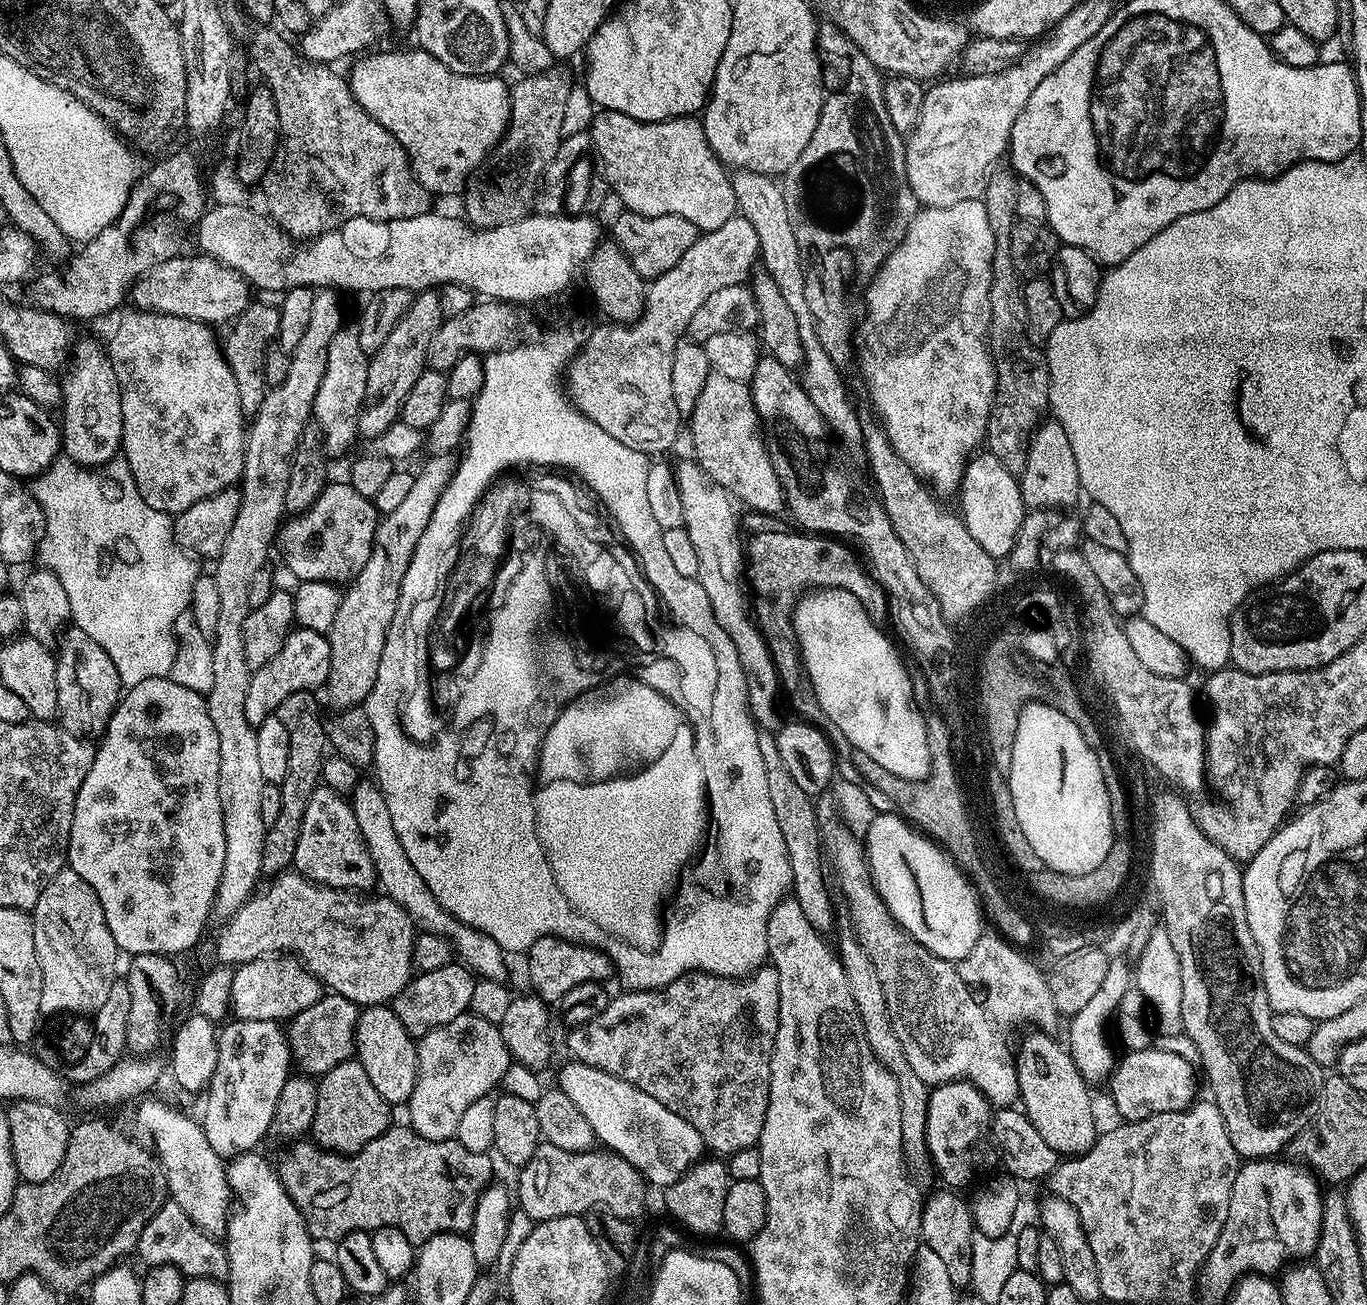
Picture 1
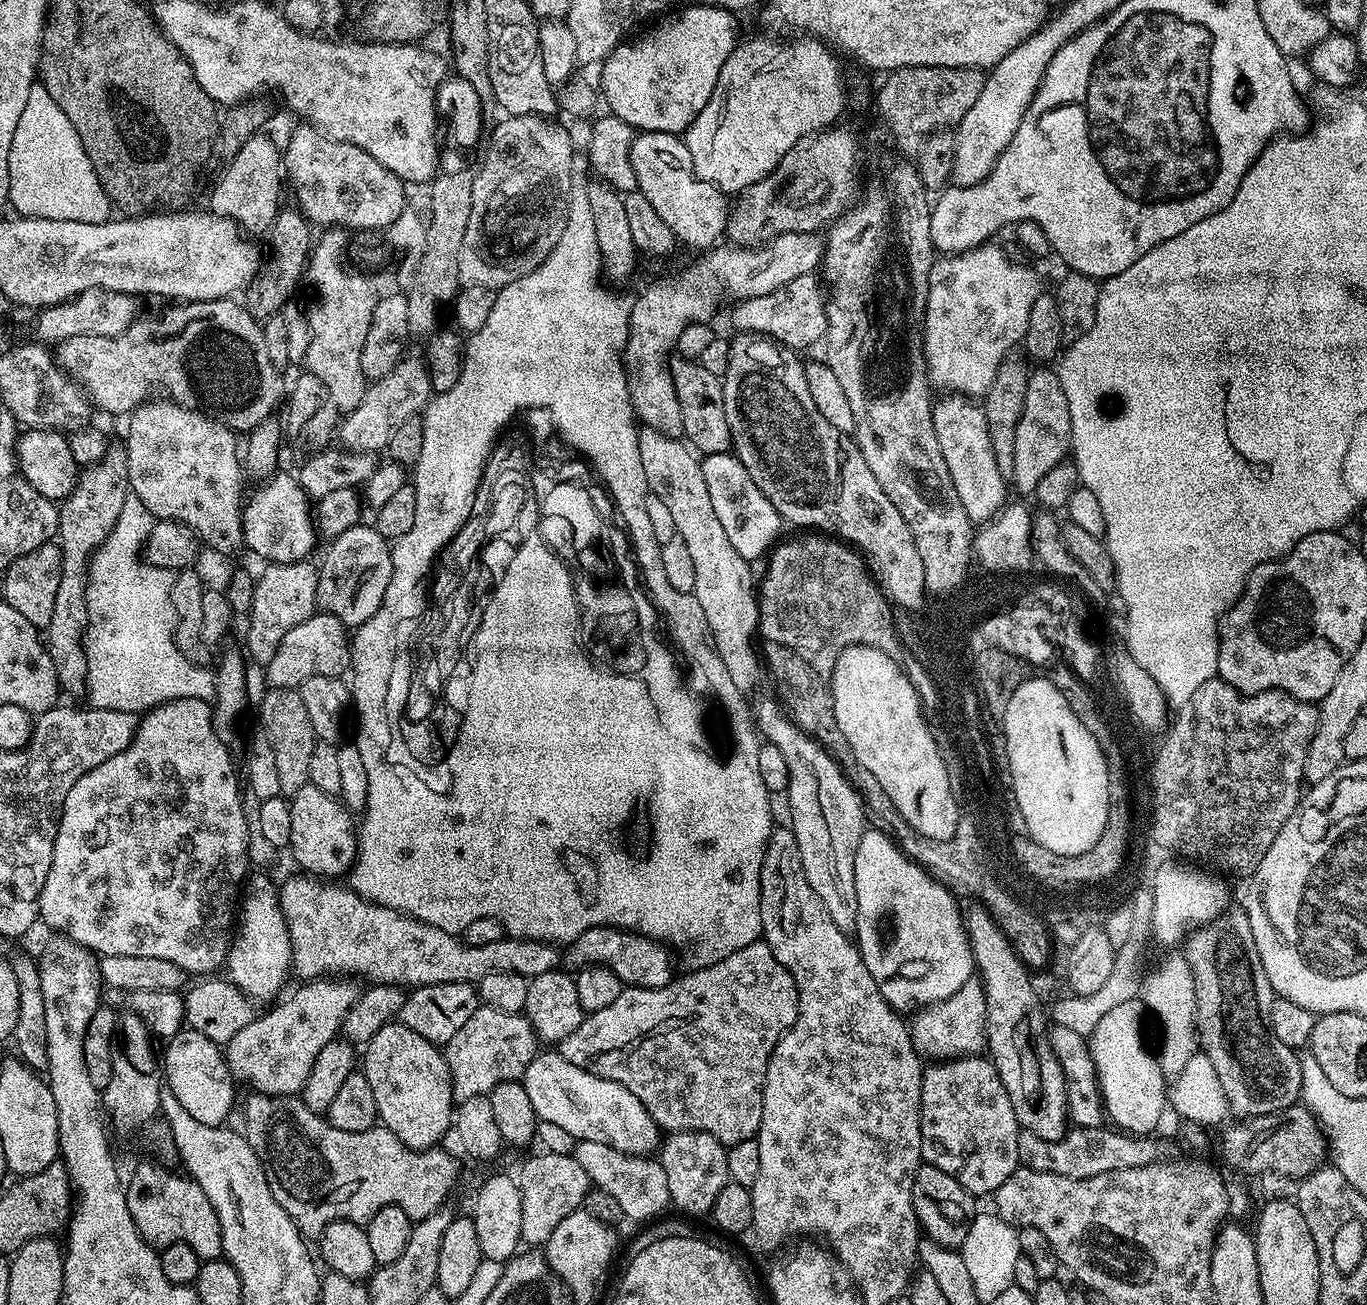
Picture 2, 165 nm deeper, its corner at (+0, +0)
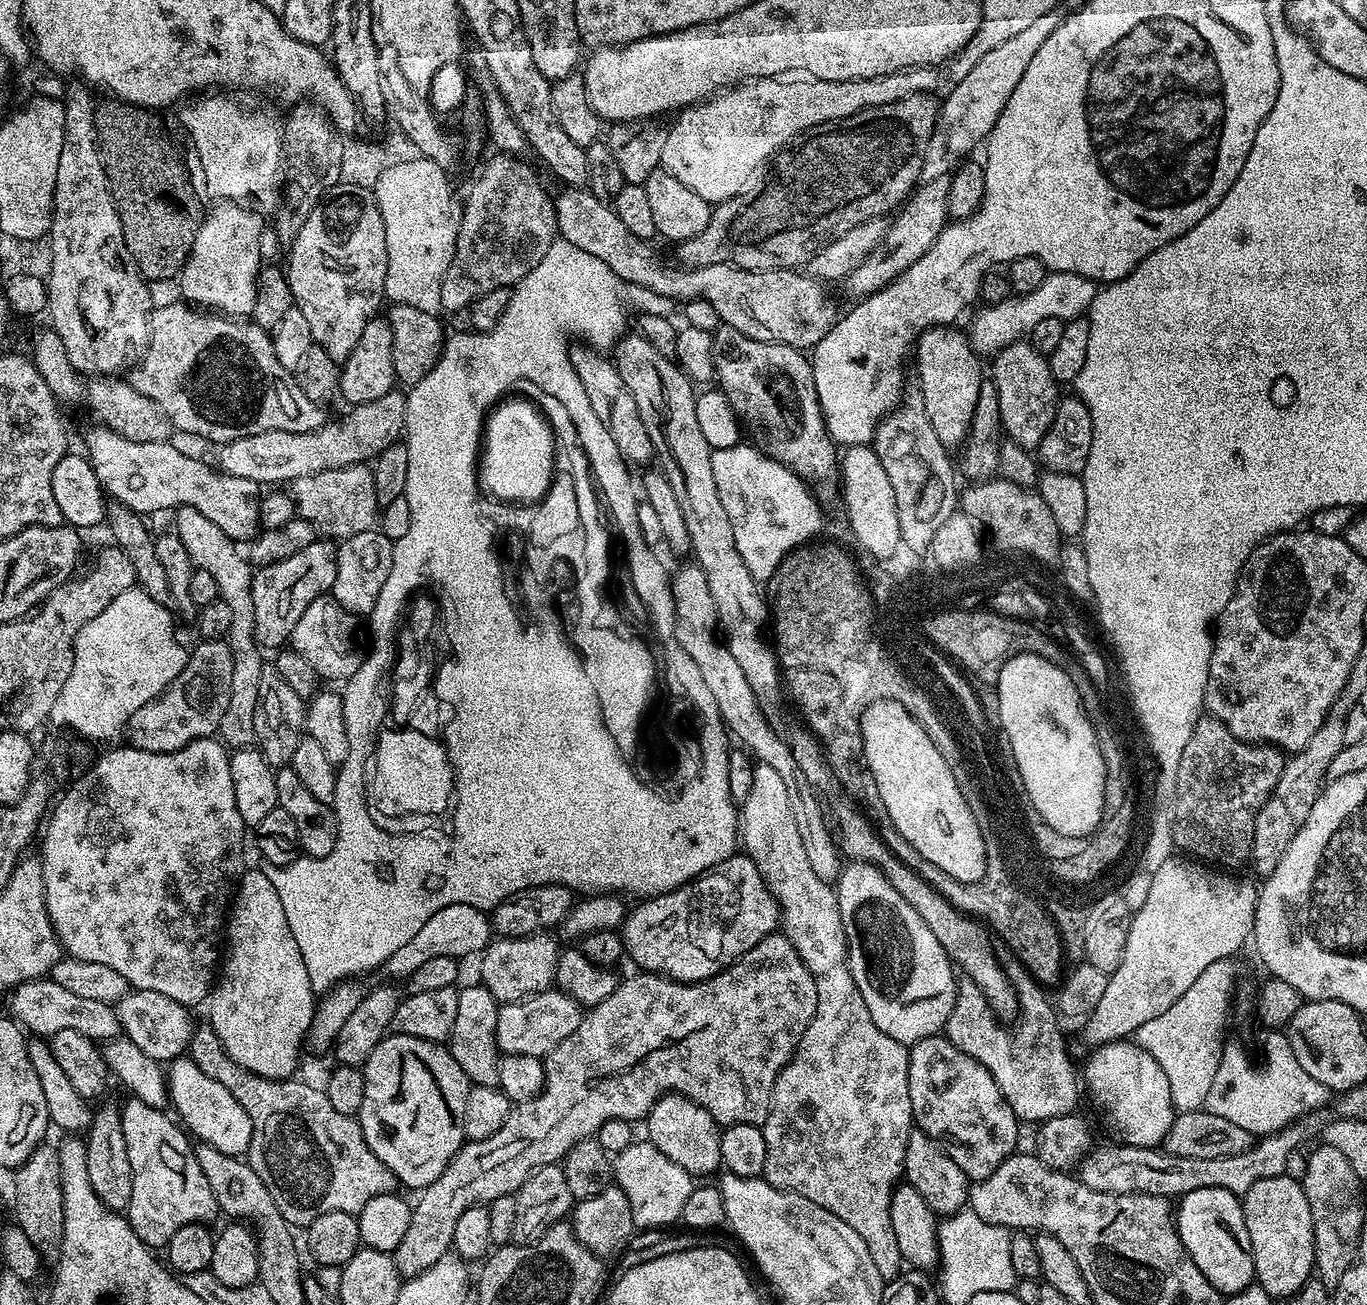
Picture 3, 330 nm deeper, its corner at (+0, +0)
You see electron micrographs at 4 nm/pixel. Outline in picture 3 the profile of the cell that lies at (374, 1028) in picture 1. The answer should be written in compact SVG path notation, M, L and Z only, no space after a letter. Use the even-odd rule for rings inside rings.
M385 1036L378 1046L374 1046L374 1054L362 1065L364 1073L364 1097L358 1113L360 1129L364 1140L374 1150L378 1162L382 1162L396 1175L397 1181L408 1188L422 1190L446 1170L450 1158L463 1144L464 1119L466 1118L466 1094L470 1082L466 1074L462 1074L462 1066L454 1062L454 1058L443 1043L435 1040L423 1040L413 1036Z

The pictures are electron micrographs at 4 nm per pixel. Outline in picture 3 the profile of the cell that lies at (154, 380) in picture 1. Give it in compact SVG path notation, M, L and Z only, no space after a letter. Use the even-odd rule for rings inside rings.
M193 508L175 509L176 525L174 531L182 538L182 546L190 553L193 568L201 568L214 577L218 585L218 594L222 602L230 609L230 630L227 642L230 646L230 658L234 658L232 685L230 685L230 702L226 705L226 714L222 714L219 739L229 749L247 748L255 745L254 710L258 710L258 682L262 682L262 670L266 666L265 653L254 634L254 594L252 593L253 565L238 549L237 541L232 540L222 529L214 526L210 518L204 517Z

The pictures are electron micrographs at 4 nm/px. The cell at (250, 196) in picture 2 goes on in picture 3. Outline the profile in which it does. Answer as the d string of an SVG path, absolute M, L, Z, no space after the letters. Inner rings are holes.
M240 202L225 205L201 219L194 246L178 275L178 283L184 295L181 297L197 309L221 316L248 318L254 310L256 277L262 267L260 239L264 236L265 217L255 207Z

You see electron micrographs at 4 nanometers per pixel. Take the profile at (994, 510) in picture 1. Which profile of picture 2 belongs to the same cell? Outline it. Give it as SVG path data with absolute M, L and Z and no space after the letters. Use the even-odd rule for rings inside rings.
M944 394L932 405L932 421L934 434L938 434L938 450L942 450L942 458L946 458L946 470L950 470L950 478L954 482L954 490L958 490L958 498L962 502L962 510L966 510L973 525L981 526L995 519L1009 499L1009 485L1006 477L998 470L998 462L994 462L994 450L990 442L990 430L986 426L984 409L975 399L955 394Z

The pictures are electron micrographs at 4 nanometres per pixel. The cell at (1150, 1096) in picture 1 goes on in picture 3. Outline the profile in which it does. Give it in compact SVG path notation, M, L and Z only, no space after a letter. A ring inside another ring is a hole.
M1005 955L1002 963L1020 1003L1017 1028L1007 1032L1004 1029L1007 1027L994 1015L988 999L981 994L978 986L964 978L957 983L956 1001L950 1010L950 1018L944 1023L943 1035L958 1046L962 1054L970 1054L970 1058L982 1062L982 1066L990 1070L994 1082L998 1082L998 1090L1002 1090L1006 1102L1010 1102L1010 1110L1014 1110L1017 1120L1043 1122L1073 1115L1077 1111L1082 1084L1079 1079L1076 1081L1076 1068L1072 1065L1068 1044L1056 1025L1057 1009L1051 999L1048 1001L1044 993L1047 991L1013 955Z

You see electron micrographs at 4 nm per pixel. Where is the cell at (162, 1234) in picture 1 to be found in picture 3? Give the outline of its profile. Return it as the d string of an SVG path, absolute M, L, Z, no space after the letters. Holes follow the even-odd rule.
M128 1098L120 1108L122 1134L126 1134L126 1155L130 1157L130 1170L134 1174L134 1190L126 1209L128 1225L134 1230L134 1234L138 1234L140 1241L153 1250L160 1250L168 1245L170 1238L174 1238L174 1234L177 1230L182 1230L182 1226L208 1224L218 1216L216 1199L210 1190L210 1182L206 1182L206 1174L202 1174L202 1166L198 1166L196 1149L189 1133L166 1113L167 1111L154 1106L146 1106L146 1102L135 1098Z

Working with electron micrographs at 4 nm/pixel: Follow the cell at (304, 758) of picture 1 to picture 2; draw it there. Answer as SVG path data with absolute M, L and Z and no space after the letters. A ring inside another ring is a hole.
M269 687L268 693L260 700L259 731L270 738L274 749L274 759L278 765L278 786L280 795L291 798L308 784L310 778L310 757L314 755L314 746L318 743L314 726L310 726L310 714L306 714L306 702L302 702L299 691L294 688Z

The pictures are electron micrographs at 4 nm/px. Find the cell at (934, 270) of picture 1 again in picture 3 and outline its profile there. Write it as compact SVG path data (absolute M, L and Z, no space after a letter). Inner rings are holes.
M1049 272L1038 290L1030 290L1030 294L1025 296L1013 294L1006 301L981 307L982 310L973 318L972 325L966 328L966 336L977 353L998 353L1006 346L1025 339L1032 333L1034 326L1038 326L1038 322L1043 322L1046 318L1058 318L1067 322L1083 317L1094 302L1097 291L1097 281L1082 274Z

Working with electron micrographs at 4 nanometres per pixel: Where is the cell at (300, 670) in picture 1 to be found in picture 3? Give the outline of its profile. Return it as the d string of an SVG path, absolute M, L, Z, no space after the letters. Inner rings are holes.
M331 594L314 598L314 602L306 606L302 618L298 618L298 626L294 626L291 651L302 654L302 658L314 666L317 677L347 682L358 670L362 659L362 648L360 652L360 644L356 641L356 624L357 617L337 604Z

